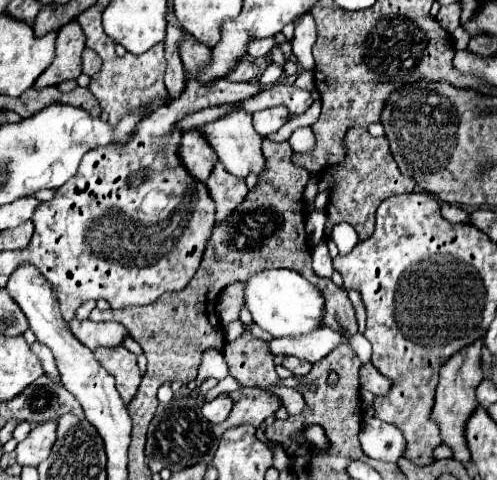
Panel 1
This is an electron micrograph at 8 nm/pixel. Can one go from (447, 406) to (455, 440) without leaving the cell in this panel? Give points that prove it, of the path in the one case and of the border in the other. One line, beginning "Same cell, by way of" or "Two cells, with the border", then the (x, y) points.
Same cell, by way of (449, 423)

